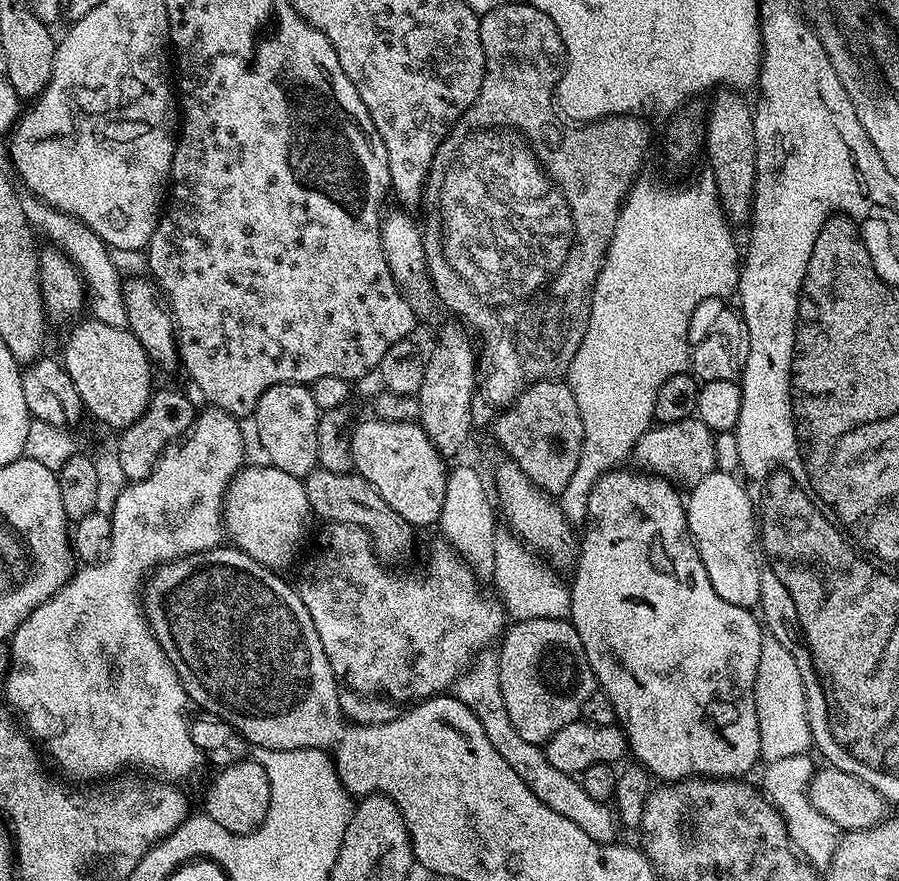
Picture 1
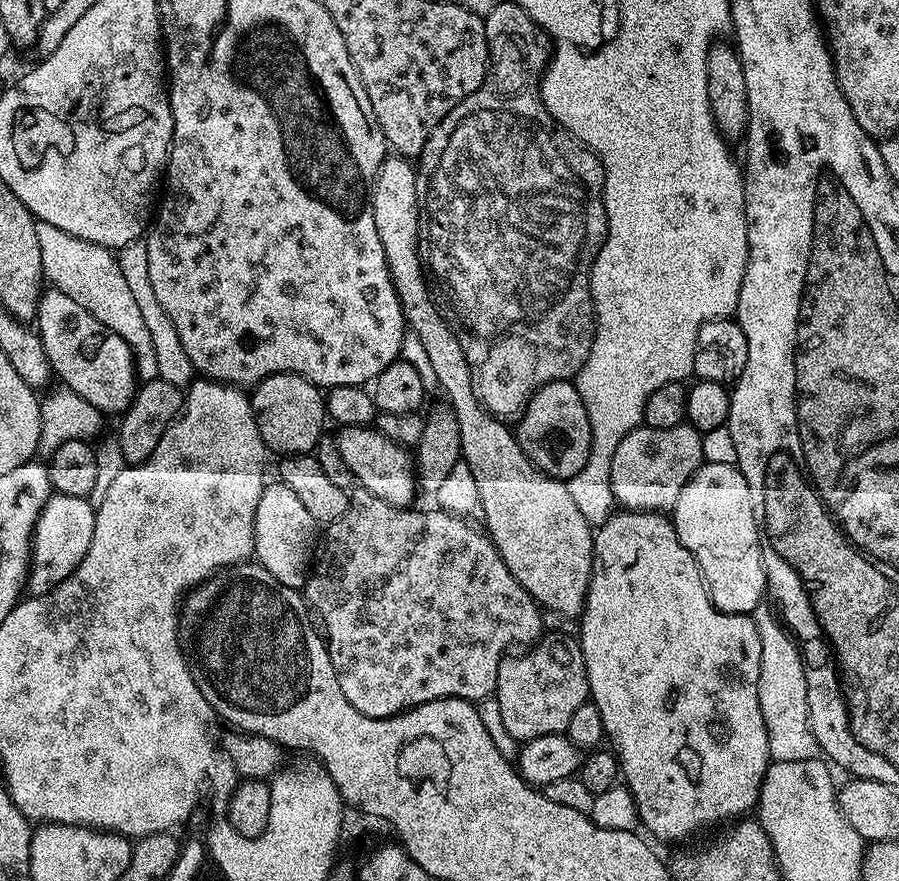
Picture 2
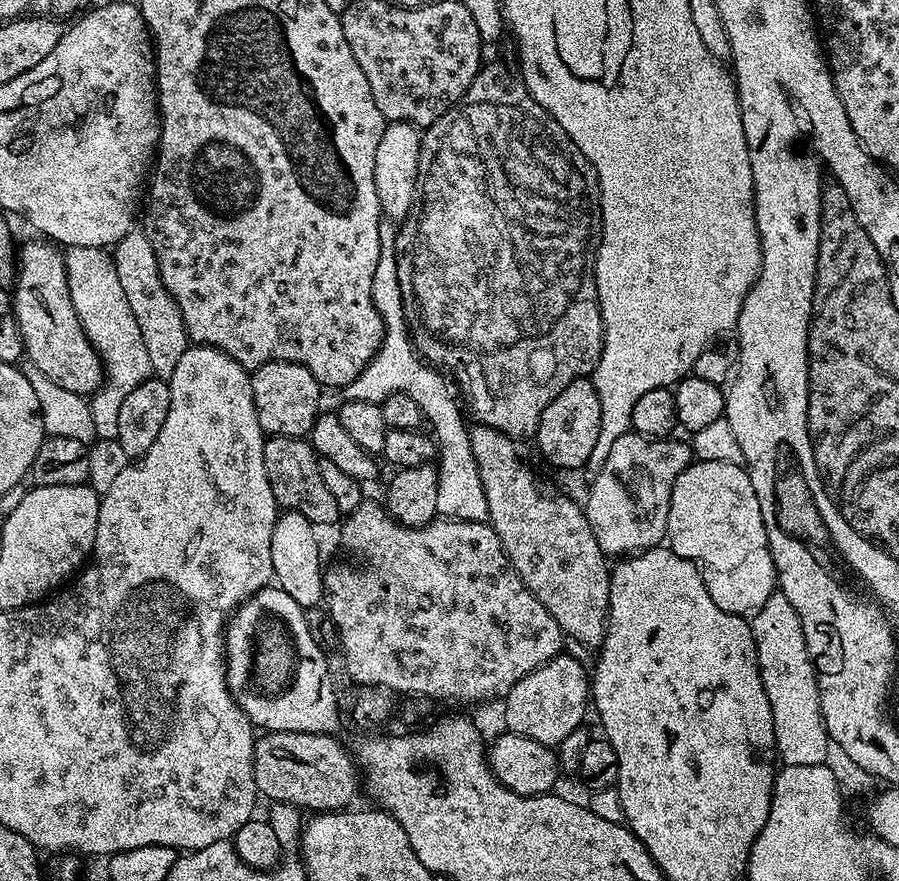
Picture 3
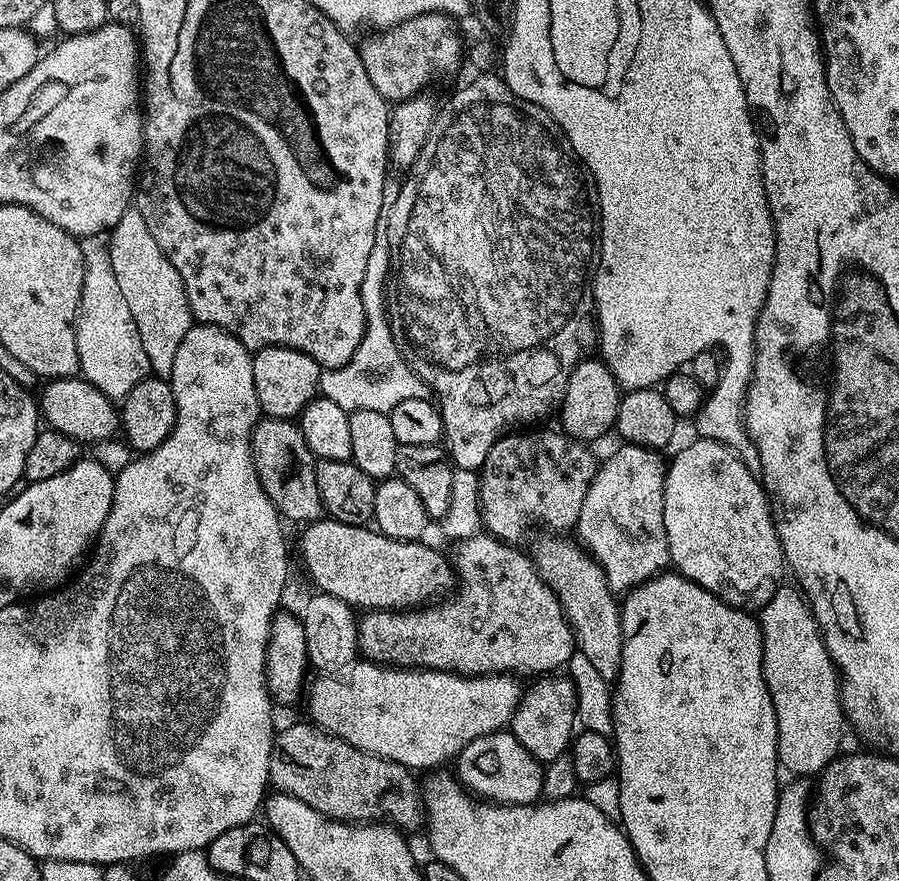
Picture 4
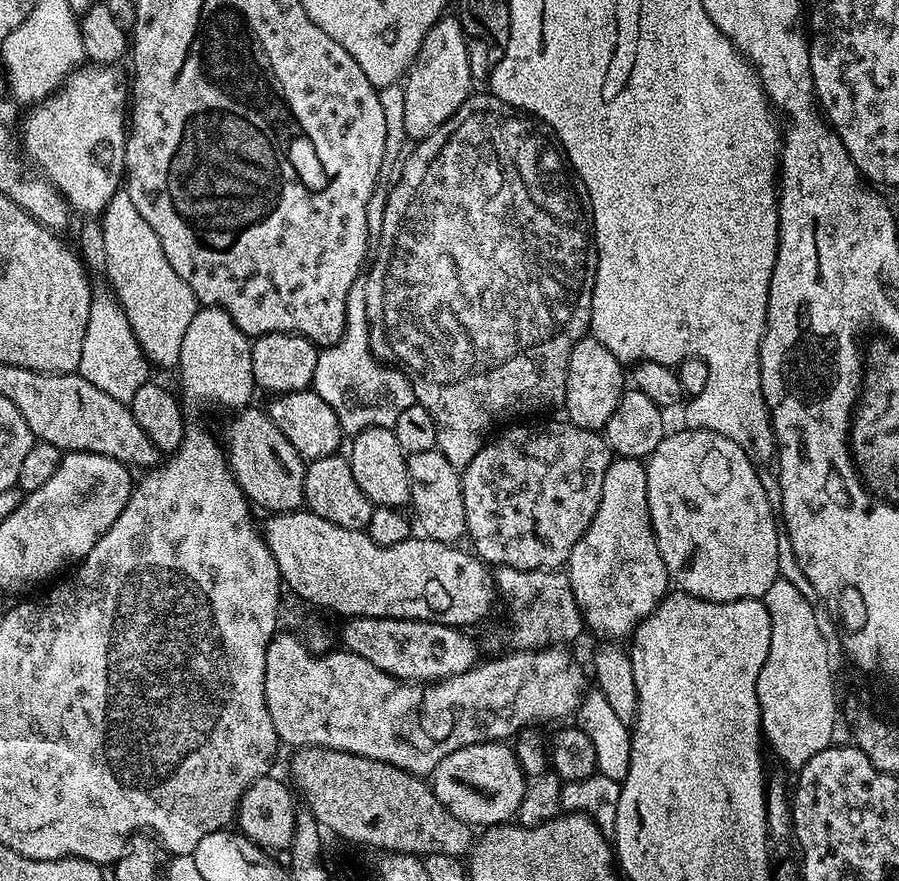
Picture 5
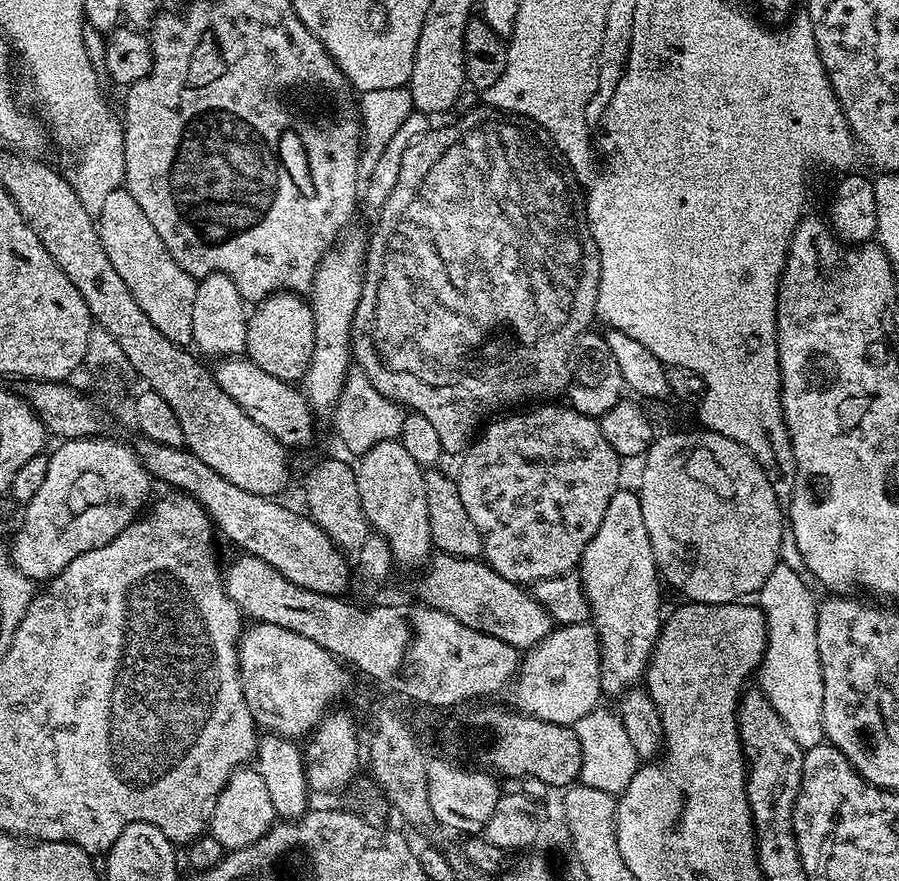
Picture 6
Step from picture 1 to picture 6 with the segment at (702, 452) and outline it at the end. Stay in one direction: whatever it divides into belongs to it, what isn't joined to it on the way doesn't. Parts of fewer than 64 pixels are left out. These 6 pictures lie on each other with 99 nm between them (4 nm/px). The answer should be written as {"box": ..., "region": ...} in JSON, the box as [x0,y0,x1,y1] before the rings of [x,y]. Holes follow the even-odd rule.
{"box":[578,490,662,698],"region":[[[618,490],[614,494],[614,498],[610,498],[610,506],[606,506],[606,514],[602,517],[602,526],[598,526],[598,534],[594,534],[594,538],[590,538],[578,565],[578,575],[588,599],[590,623],[596,627],[596,633],[600,639],[600,690],[605,697],[612,696],[612,698],[620,697],[622,693],[627,692],[629,688],[637,687],[645,679],[648,671],[648,660],[652,656],[657,638],[660,637],[660,625],[662,623],[662,612],[660,616],[660,584],[662,586],[662,577],[656,566],[654,550],[650,546],[650,534],[646,534],[646,522],[642,519],[642,502],[635,491],[624,491]]]}

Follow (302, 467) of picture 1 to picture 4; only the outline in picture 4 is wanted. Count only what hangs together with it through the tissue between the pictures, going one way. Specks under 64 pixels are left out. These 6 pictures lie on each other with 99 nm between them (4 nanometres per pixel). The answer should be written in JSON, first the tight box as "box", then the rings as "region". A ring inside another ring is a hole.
{"box":[252,344,321,420],"region":[[[274,344],[270,348],[259,349],[253,355],[252,369],[254,370],[254,394],[258,394],[260,410],[264,416],[292,420],[299,417],[305,406],[317,399],[320,392],[321,366],[305,352]]]}

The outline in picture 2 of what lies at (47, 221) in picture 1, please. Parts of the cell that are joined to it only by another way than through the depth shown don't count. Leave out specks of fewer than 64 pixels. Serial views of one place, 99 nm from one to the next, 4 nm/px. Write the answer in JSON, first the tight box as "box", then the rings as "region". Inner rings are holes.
{"box":[36,220,158,381],"region":[[[37,220],[36,233],[38,250],[42,250],[45,281],[62,294],[74,298],[74,302],[78,302],[82,310],[94,314],[94,318],[98,318],[98,322],[102,322],[106,330],[114,330],[114,334],[118,334],[118,338],[122,338],[122,342],[130,346],[136,363],[136,374],[141,381],[157,379],[158,361],[154,355],[154,345],[130,285],[122,275],[122,266],[117,253],[94,242],[74,238],[74,234],[66,234],[66,230],[58,230],[58,226],[50,226],[50,222]]]}

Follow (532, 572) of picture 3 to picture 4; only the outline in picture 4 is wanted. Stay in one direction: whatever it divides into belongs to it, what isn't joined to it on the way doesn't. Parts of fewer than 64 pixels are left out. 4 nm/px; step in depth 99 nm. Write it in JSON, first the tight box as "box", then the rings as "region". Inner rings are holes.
{"box":[530,534,622,682],"region":[[[544,534],[530,549],[532,565],[538,570],[542,582],[546,582],[550,590],[554,590],[564,616],[572,627],[576,651],[586,654],[587,660],[602,674],[602,678],[609,682],[615,681],[622,666],[620,604],[608,587],[606,576],[598,562],[575,539],[564,539],[568,538],[560,534]]]}

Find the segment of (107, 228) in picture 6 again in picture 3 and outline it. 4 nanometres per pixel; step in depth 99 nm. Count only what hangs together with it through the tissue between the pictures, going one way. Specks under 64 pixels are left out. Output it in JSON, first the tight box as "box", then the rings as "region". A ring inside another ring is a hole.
{"box":[110,230,190,381],"region":[[[133,230],[118,241],[110,255],[118,270],[118,278],[122,281],[122,290],[130,302],[130,310],[134,310],[134,318],[138,318],[138,330],[142,330],[142,342],[146,342],[153,377],[169,381],[182,354],[186,354],[190,347],[190,341],[182,314],[162,282],[154,246],[150,246],[150,238],[144,231]]]}

